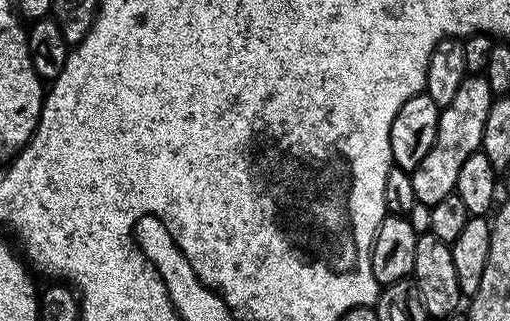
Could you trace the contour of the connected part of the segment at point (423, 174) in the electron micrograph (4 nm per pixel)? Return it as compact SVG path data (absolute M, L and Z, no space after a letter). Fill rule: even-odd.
M466 74L451 105L441 108L435 145L431 145L427 157L423 157L423 161L419 161L419 165L411 172L411 185L415 185L417 202L426 203L430 208L435 205L435 201L443 201L443 197L456 192L463 161L481 150L483 124L487 122L487 113L491 113L494 98L491 85L487 85L484 75Z

